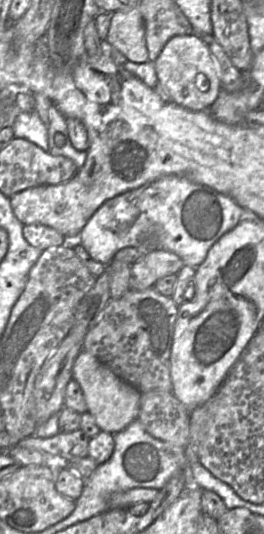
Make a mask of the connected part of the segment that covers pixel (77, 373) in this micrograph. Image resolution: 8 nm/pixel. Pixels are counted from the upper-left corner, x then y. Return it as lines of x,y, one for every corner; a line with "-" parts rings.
83,349
76,357
72,368
72,378
79,383
86,401
87,412
95,418
101,431
115,434
137,420
141,393
88,351

